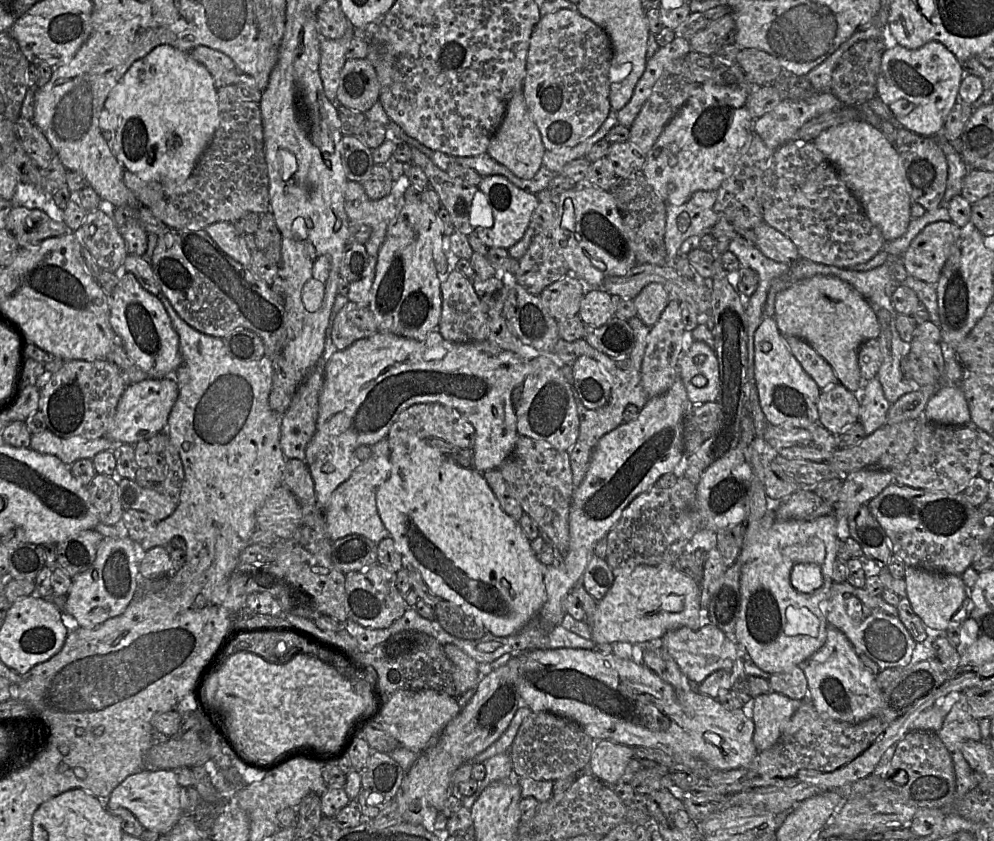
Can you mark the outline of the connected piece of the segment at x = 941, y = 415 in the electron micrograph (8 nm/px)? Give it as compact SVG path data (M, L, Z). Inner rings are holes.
M960 383L942 384L927 402L923 418L941 425L969 425L970 412Z

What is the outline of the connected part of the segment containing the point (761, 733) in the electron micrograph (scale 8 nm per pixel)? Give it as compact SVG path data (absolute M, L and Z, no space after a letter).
M770 691L756 696L752 708L753 743L757 752L771 748L803 701Z

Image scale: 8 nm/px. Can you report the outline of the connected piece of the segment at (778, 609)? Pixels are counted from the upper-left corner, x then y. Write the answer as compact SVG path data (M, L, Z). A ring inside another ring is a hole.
M862 469L843 474L842 489L832 514L811 521L778 520L772 510L762 518L753 536L749 540L744 540L740 553L741 605L734 639L742 646L745 656L758 668L769 674L788 672L804 663L824 645L828 627L825 603L834 583L832 577L837 559L839 518L848 518L859 506L867 504L892 482L894 482L893 473L886 470ZM799 563L817 564L821 569L822 584L809 594L798 592L790 581L791 570L795 564Z

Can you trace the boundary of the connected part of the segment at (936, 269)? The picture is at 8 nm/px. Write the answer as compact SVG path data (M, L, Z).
M953 221L926 227L904 257L908 274L936 285L947 263L964 238L964 230Z

